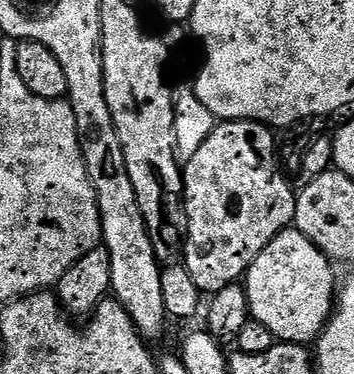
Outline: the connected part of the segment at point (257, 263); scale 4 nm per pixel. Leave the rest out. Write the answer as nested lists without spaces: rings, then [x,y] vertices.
[[[293,227],[277,233],[246,270],[249,316],[264,323],[278,341],[309,346],[317,342],[336,304],[335,266]]]

